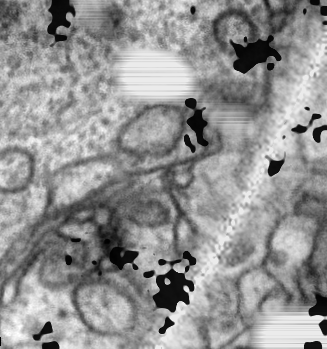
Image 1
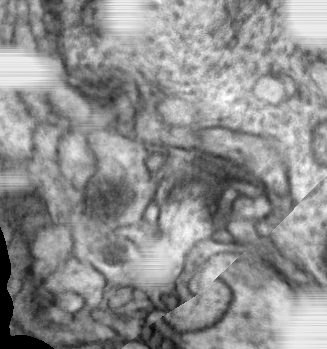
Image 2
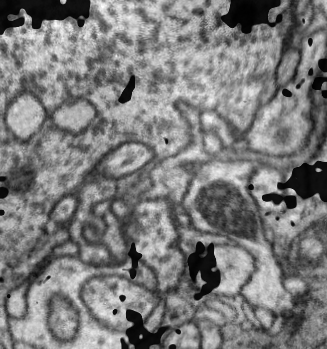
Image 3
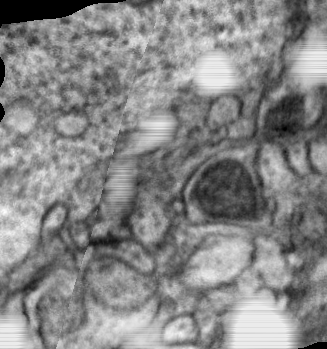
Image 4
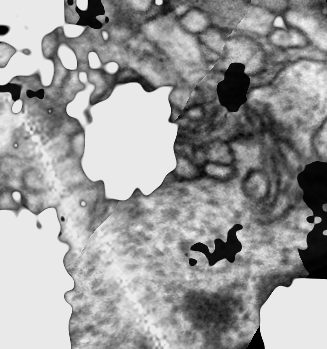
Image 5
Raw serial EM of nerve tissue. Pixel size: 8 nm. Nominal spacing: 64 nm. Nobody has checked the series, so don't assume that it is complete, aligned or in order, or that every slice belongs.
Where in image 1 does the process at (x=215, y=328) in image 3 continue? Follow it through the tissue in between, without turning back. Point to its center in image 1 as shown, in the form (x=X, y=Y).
(x=222, y=331)

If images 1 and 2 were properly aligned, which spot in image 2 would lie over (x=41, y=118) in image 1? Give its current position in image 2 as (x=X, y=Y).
(x=302, y=86)

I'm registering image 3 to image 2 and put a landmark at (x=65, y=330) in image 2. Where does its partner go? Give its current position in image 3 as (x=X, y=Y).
(x=273, y=347)

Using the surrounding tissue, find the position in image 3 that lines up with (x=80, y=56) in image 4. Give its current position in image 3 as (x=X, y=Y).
(x=72, y=40)

